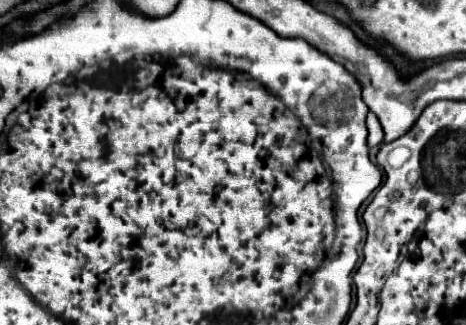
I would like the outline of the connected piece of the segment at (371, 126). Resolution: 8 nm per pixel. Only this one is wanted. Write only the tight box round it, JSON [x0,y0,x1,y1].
[366,113,384,147]

